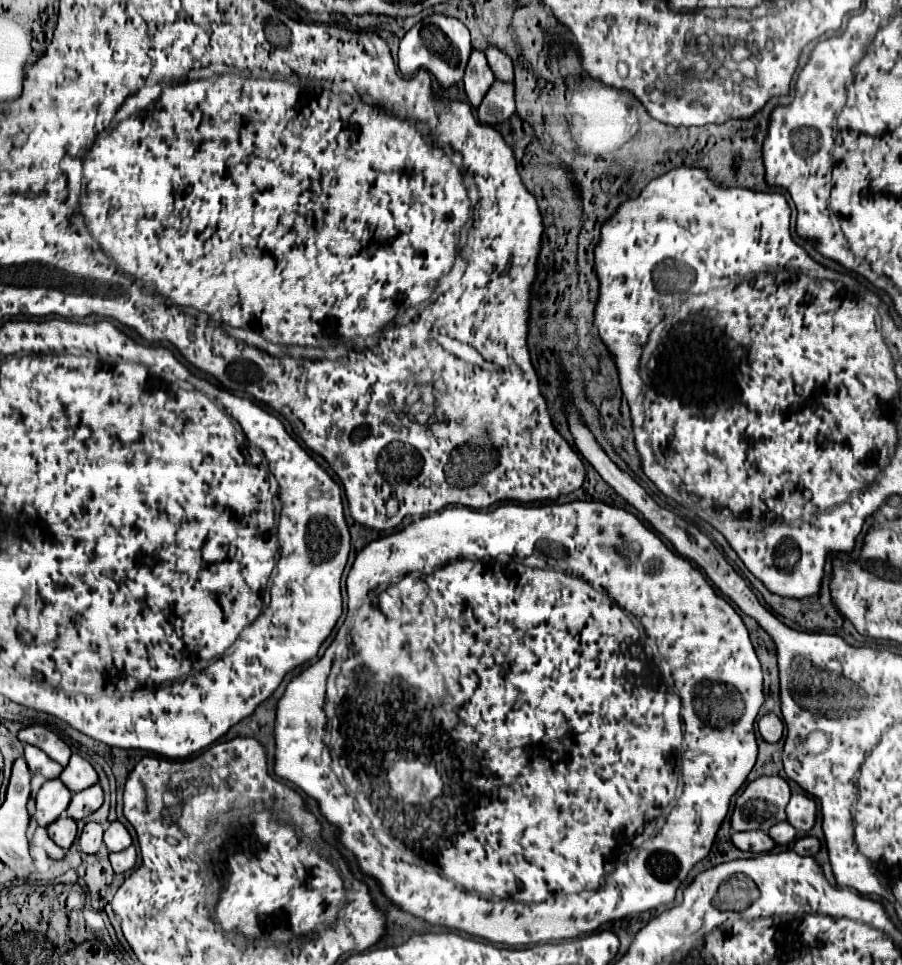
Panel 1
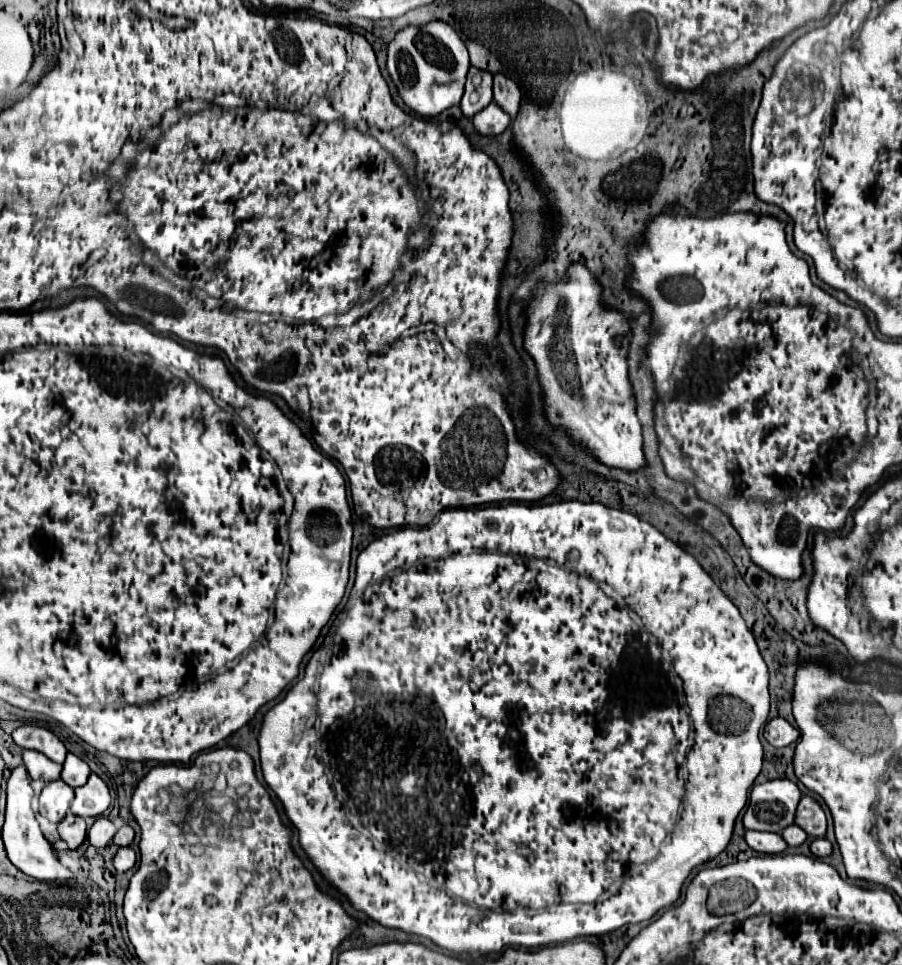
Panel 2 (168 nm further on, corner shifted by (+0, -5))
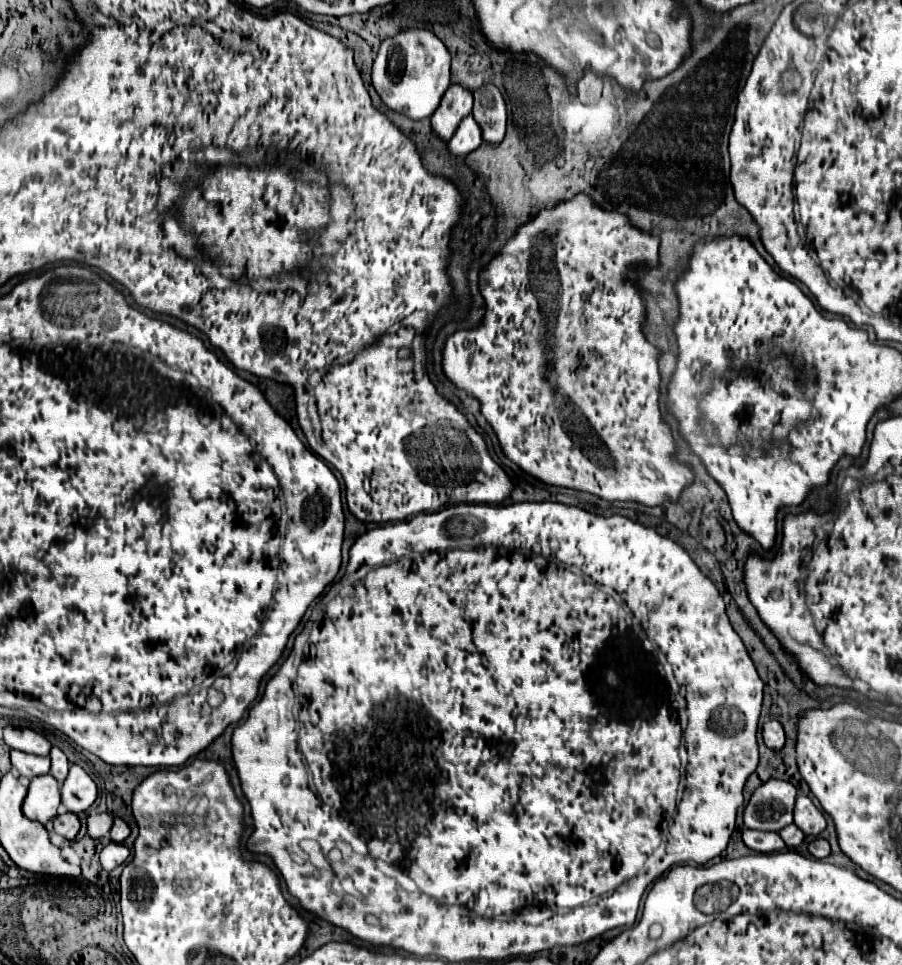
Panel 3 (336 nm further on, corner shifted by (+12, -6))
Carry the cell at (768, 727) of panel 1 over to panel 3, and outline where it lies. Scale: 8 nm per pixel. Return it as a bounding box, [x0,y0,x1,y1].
[762,720,784,750]

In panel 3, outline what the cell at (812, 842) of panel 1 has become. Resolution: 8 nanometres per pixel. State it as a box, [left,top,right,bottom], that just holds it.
[808,838,830,860]

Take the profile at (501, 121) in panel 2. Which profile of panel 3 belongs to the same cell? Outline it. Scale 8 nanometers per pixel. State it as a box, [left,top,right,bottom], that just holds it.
[448,116,482,158]

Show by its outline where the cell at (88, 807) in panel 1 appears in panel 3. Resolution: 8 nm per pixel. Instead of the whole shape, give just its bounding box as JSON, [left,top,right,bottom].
[62,766,98,814]

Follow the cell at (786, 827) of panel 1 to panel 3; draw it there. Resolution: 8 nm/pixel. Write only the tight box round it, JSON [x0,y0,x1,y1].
[780,824,804,846]

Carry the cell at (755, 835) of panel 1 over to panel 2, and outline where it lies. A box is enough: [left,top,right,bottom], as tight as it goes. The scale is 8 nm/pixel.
[744,831,788,855]

